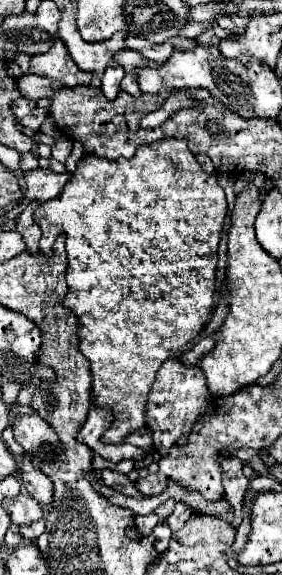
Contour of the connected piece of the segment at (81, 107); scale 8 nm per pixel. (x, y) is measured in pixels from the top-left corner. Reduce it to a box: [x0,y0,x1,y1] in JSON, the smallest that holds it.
[19,75,159,159]

